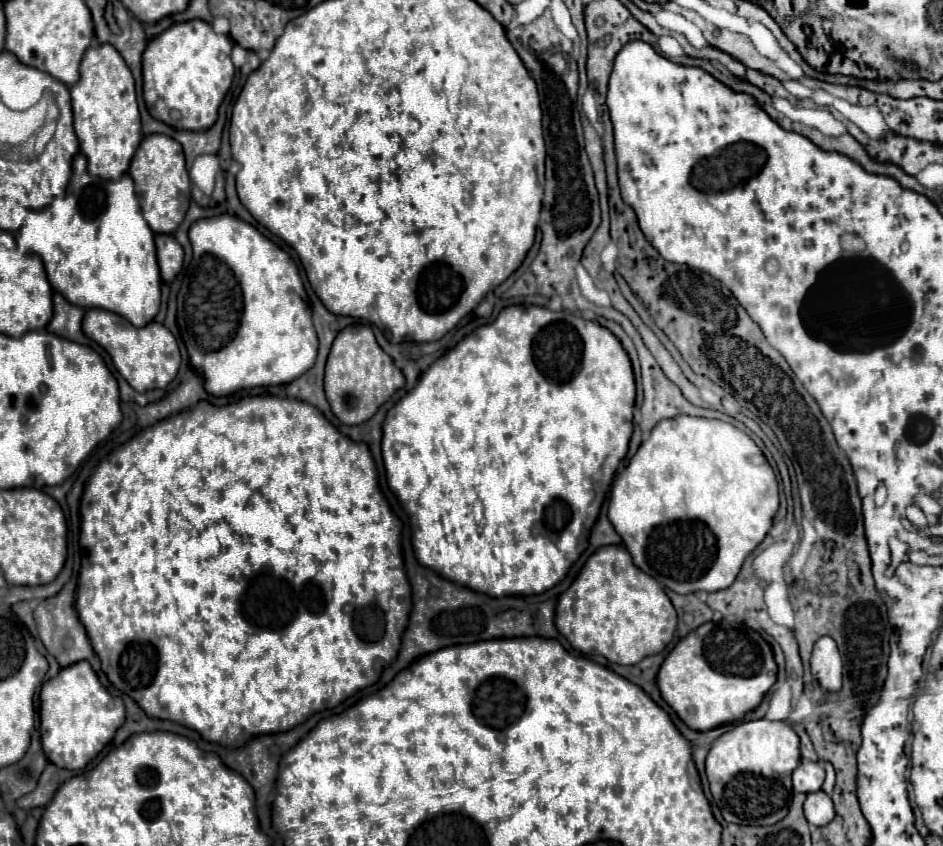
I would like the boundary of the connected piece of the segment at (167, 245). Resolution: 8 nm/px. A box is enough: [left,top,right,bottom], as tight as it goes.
[155,235,183,283]

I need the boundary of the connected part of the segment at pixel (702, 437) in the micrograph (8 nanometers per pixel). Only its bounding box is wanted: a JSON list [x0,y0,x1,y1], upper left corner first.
[607,415,779,593]

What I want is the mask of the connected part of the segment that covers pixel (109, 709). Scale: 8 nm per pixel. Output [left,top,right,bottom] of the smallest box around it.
[39,661,125,771]

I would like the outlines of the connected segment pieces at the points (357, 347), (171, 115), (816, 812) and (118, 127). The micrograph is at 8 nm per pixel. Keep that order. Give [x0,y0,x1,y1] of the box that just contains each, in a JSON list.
[[325,325,405,425],[143,19,235,129],[803,791,835,825],[71,43,141,181]]

